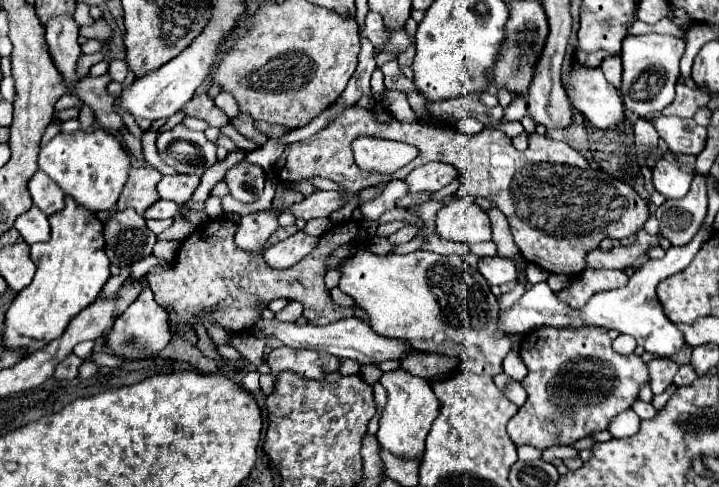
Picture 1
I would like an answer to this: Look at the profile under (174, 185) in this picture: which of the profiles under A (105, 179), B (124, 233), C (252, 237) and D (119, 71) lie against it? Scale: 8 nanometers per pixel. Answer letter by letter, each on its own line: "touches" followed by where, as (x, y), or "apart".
A: apart
B: apart
C: apart
D: apart

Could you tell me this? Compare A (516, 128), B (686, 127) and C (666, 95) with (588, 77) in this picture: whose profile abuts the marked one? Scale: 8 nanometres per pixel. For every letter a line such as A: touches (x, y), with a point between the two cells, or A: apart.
A: apart
B: apart
C: touches (622, 101)

